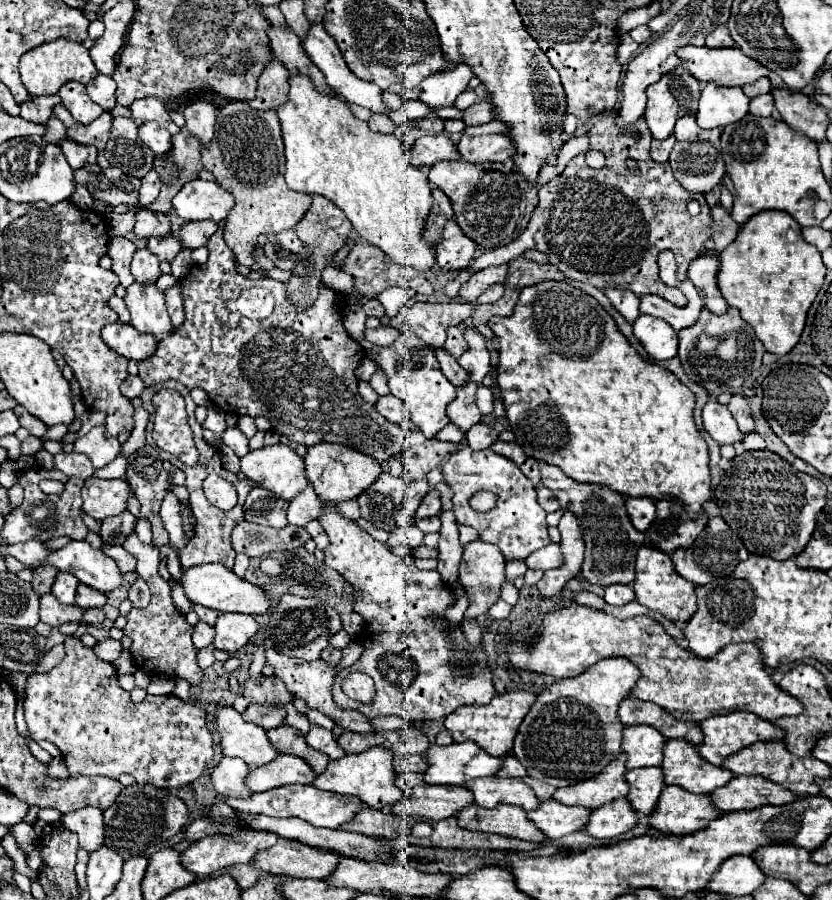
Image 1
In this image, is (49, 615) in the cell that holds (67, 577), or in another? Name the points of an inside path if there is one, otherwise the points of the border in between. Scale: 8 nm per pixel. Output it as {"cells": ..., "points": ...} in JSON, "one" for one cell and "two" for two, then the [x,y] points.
{"cells":"two","points":[[52,591],[53,594],[57,597],[57,600],[59,600],[59,602],[68,605],[74,605]]}

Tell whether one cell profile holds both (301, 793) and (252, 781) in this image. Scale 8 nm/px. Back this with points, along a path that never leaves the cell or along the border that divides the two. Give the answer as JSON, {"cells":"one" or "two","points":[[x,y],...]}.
{"cells":"two","points":[[254,793],[266,792],[267,790],[279,788],[279,786],[288,786],[289,784],[314,785]]}

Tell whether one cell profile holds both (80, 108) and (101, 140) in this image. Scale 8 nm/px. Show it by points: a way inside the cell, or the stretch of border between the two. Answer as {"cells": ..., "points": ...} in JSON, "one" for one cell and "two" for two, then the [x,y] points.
{"cells":"two","points":[[61,103],[62,107],[65,107],[71,113],[71,116],[81,124],[91,124],[93,120],[102,116],[106,111]]}

